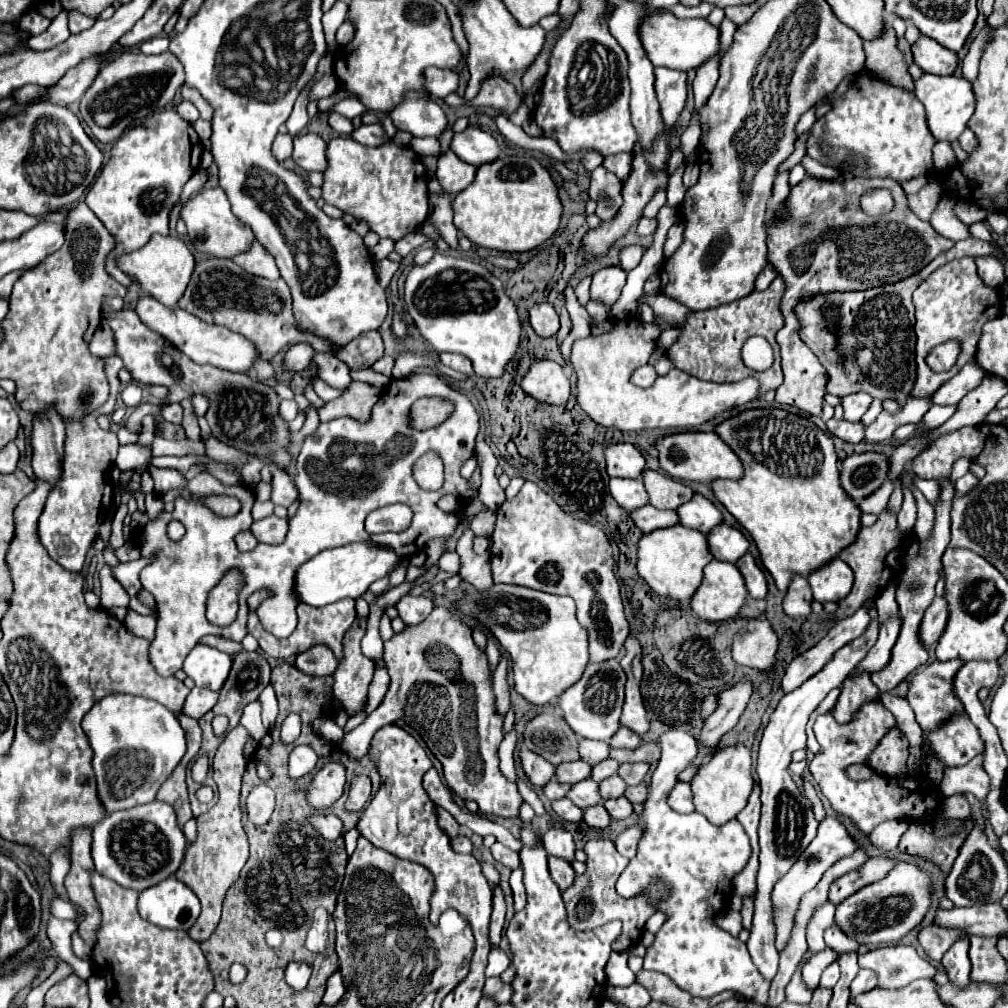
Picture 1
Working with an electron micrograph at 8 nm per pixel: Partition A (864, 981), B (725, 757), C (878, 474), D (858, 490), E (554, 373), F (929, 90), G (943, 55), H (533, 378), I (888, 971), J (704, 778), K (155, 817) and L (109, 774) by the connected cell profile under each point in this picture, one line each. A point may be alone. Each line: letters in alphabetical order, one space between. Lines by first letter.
A
B J
C D
E H
F
G
I
K
L

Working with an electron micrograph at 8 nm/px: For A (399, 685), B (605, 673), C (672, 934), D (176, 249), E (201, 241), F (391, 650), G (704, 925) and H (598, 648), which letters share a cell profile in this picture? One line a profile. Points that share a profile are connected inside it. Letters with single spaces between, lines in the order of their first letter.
A F
B
C G
D
E
H

